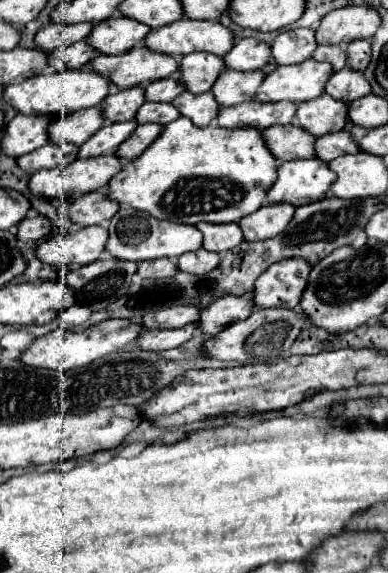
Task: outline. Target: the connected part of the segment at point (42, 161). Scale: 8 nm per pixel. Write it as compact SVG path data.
M49 141L45 147L39 147L37 151L31 151L29 155L23 155L17 159L21 169L33 173L39 169L51 169L51 167L63 167L71 161L75 161L79 155L77 145L57 145Z

